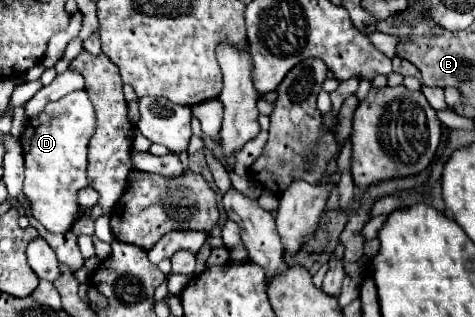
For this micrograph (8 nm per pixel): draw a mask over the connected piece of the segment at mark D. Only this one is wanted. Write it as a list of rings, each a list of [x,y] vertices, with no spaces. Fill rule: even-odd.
[[[75,90],[57,102],[49,102],[39,116],[29,118],[21,136],[25,156],[23,192],[31,202],[31,214],[47,232],[69,232],[79,216],[79,190],[91,186],[87,178],[87,146],[95,134],[95,112],[85,90]]]

